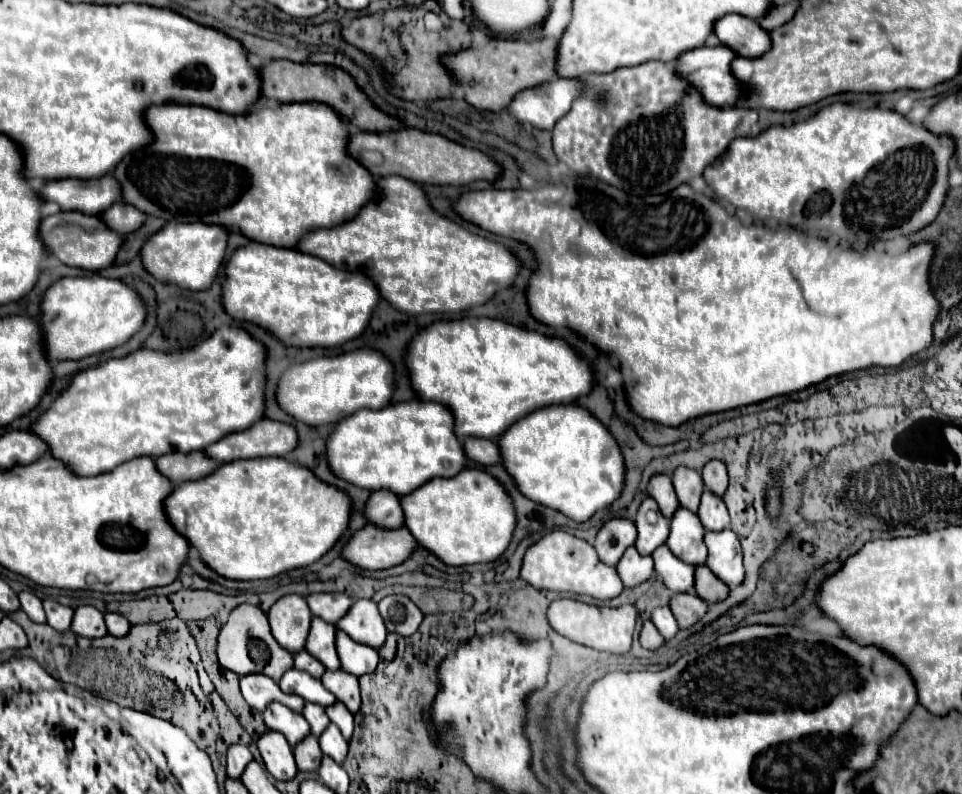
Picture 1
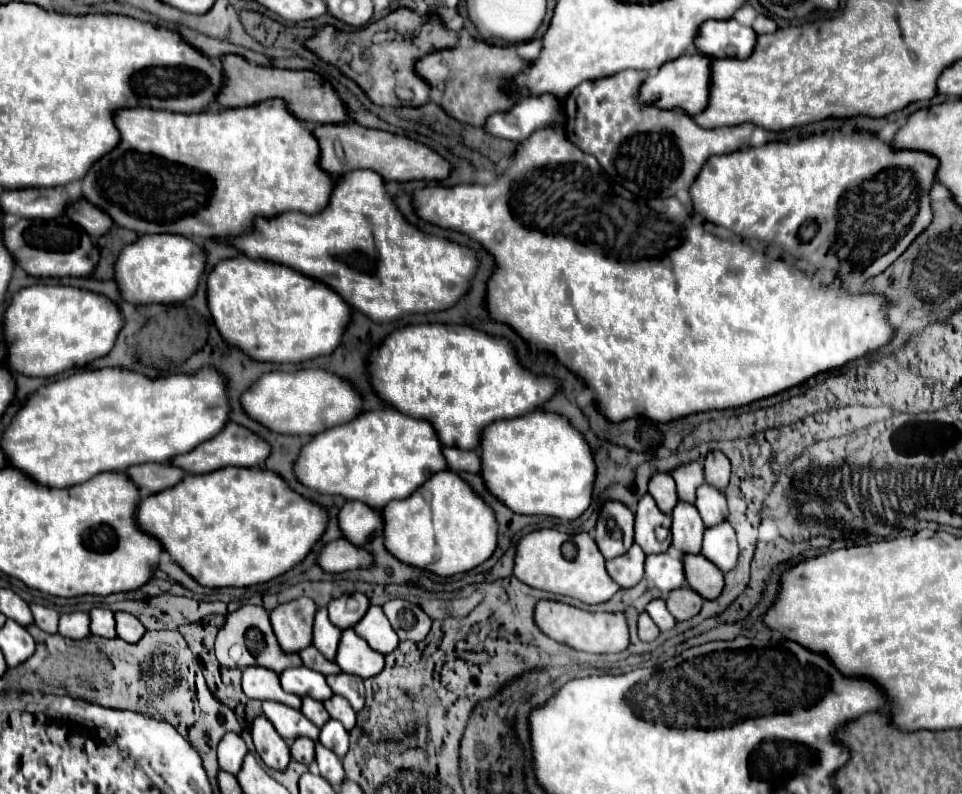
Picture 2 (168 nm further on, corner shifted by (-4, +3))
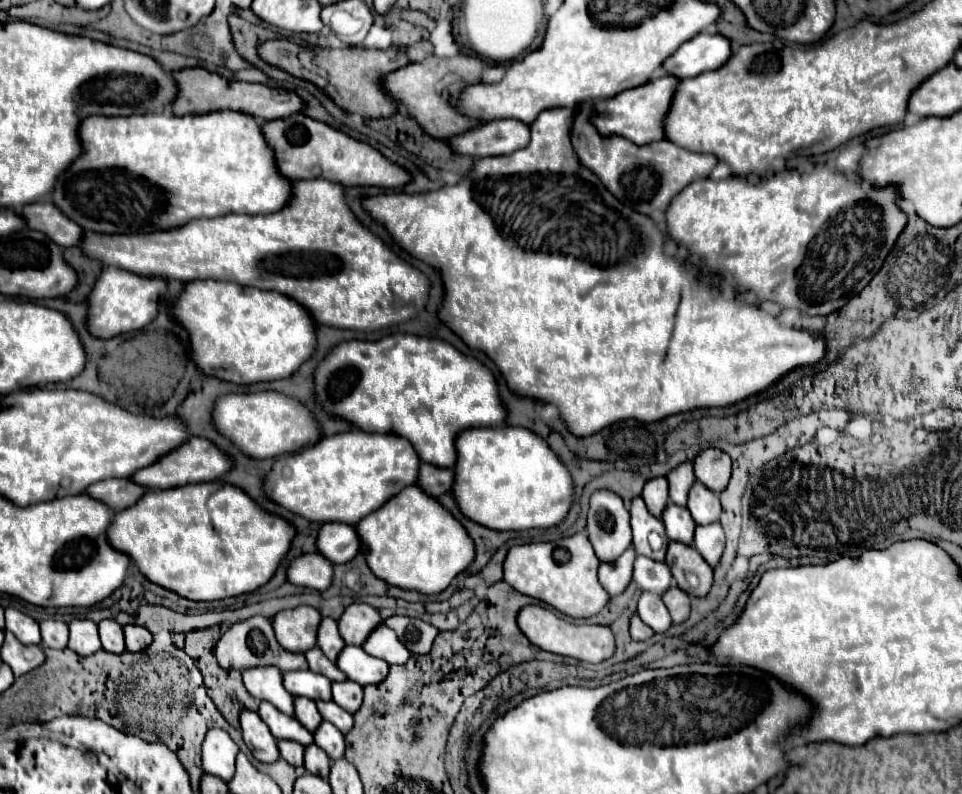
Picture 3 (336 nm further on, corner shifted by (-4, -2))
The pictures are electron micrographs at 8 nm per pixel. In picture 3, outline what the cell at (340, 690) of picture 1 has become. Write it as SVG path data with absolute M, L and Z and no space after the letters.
M346 679L342 683L332 683L332 701L342 703L342 707L350 713L356 713L360 709L362 695L364 695L362 685L358 685L350 679Z

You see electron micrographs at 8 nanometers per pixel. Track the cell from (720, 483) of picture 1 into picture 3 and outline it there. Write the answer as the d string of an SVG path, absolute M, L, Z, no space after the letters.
M704 449L694 459L694 473L700 483L720 493L730 479L730 457L720 449Z

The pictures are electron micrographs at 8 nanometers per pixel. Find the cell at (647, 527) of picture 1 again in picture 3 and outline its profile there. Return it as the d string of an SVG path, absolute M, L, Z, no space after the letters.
M636 497L632 501L632 507L630 507L630 515L632 515L632 545L636 549L638 555L644 555L644 557L650 557L654 561L664 561L664 555L666 555L666 549L660 549L660 551L654 551L648 543L648 535L652 531L656 531L668 545L668 537L664 533L664 523L660 519L656 519L654 515L650 515L646 503L642 497Z

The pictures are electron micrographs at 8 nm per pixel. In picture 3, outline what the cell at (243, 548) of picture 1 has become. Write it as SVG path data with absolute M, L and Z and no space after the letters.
M226 481L194 483L146 493L134 507L114 515L108 539L114 549L132 557L134 565L152 581L192 601L216 601L252 593L266 585L292 547L296 527L280 515L262 509L246 491Z

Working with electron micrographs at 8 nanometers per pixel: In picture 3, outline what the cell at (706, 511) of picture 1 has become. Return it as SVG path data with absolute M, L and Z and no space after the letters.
M698 481L690 489L688 509L692 513L692 519L698 525L710 525L710 523L718 521L720 515L722 515L722 505L720 505L718 495Z

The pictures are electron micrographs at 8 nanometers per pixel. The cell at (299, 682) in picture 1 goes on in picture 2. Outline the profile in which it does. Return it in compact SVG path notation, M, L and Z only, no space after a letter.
M306 666L284 670L280 674L280 680L282 680L282 688L296 696L310 696L310 698L322 702L334 694L330 690L330 686L326 684L326 678Z

